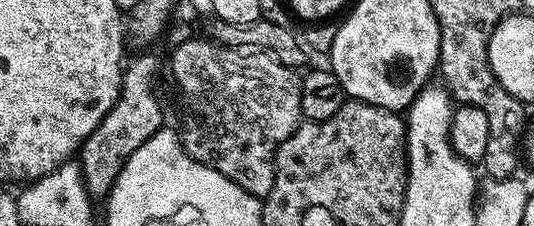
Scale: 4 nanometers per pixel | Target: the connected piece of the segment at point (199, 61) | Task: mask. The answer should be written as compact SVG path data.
M192 35L171 49L171 77L183 100L183 118L177 124L179 139L184 151L194 161L213 167L249 195L265 199L275 178L275 153L301 124L300 78L292 66L283 65L266 51L221 45L214 39L204 37Z

